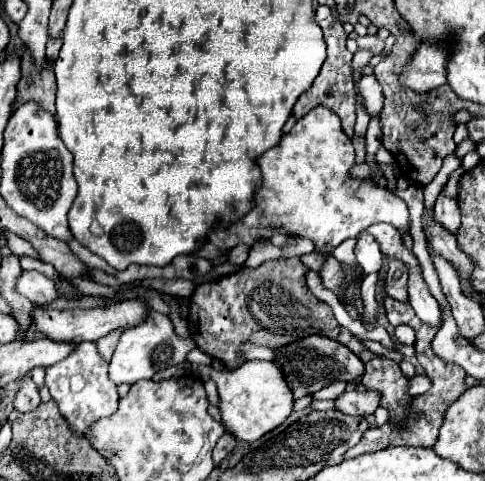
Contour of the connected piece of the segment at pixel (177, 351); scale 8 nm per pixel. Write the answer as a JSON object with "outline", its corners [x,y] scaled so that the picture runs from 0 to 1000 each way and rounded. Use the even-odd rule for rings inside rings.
{"outline":[[[313,647],[313,655],[297,672],[289,672],[285,680],[260,684],[252,692],[252,701],[235,726],[231,751],[227,751],[227,792],[235,792],[239,800],[247,800],[247,796],[272,800],[293,788],[313,788],[338,763],[379,755],[392,726],[400,726],[400,709],[371,705],[359,692],[359,676],[346,663],[346,655]]]}

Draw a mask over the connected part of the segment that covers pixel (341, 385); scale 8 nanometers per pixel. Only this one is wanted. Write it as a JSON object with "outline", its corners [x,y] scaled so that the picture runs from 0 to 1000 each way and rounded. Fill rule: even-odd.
{"outline":[[[685,792],[685,796],[672,800],[668,809],[652,813],[643,825],[647,825],[647,830],[689,830],[689,825],[697,825],[709,809],[713,809],[713,792]]]}

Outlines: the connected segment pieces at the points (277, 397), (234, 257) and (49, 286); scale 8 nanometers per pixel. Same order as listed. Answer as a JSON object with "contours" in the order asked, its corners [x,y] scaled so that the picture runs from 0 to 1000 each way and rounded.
{"contours":[[[[507,751],[482,771],[445,771],[425,759],[396,757],[398,771],[421,794],[437,788],[449,800],[458,884],[499,917],[528,917],[569,892],[602,859],[606,825],[586,788],[586,771],[565,751]]],[[[495,509],[495,514],[474,518],[474,522],[470,522],[474,547],[491,547],[491,551],[499,551],[499,547],[511,538],[511,522],[515,522],[515,514],[511,514],[511,509]]],[[[72,561],[47,563],[37,578],[33,603],[70,634],[95,634],[120,617],[111,588]]]]}

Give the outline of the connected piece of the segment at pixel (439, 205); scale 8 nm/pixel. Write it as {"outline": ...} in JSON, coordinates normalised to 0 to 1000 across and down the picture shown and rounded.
{"outline":[[[915,397],[903,405],[899,426],[895,426],[895,451],[907,459],[928,484],[940,484],[948,472],[948,435],[944,418],[936,410],[924,410]]]}

